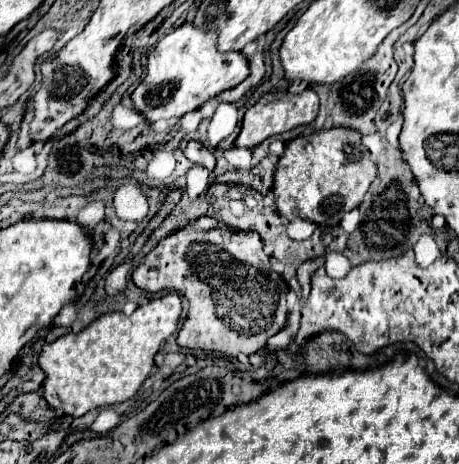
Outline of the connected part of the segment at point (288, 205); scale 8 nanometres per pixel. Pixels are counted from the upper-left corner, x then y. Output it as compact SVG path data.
M324 128L308 138L296 138L286 144L274 172L272 192L280 216L304 218L318 226L336 226L340 218L358 208L376 178L376 164L360 142L360 132L348 128Z

